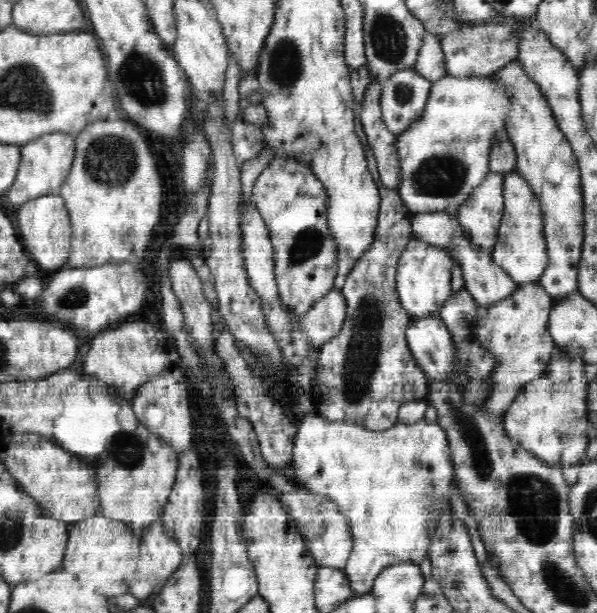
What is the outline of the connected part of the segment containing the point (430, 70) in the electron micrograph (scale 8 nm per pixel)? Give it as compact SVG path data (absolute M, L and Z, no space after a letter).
M424 30L414 69L432 82L446 75L445 51L442 50L440 35Z

